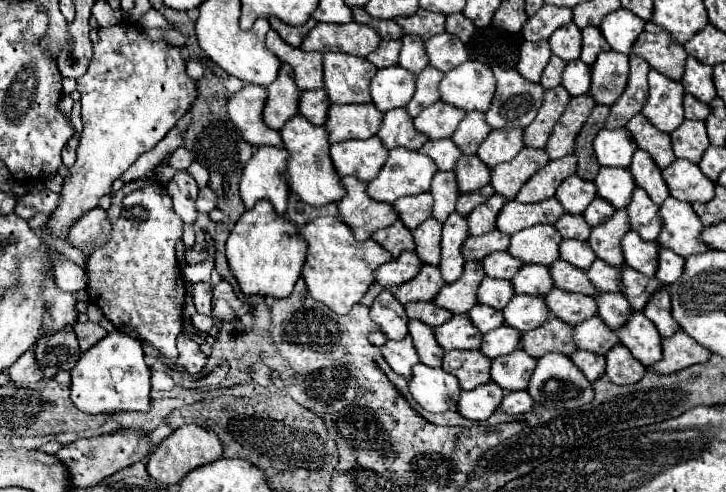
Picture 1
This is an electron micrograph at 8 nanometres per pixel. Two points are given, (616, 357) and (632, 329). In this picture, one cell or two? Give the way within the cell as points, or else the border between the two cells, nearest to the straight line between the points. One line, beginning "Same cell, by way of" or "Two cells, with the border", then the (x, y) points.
Two cells, with the border (620, 343), (627, 346), (631, 354), (648, 369)

